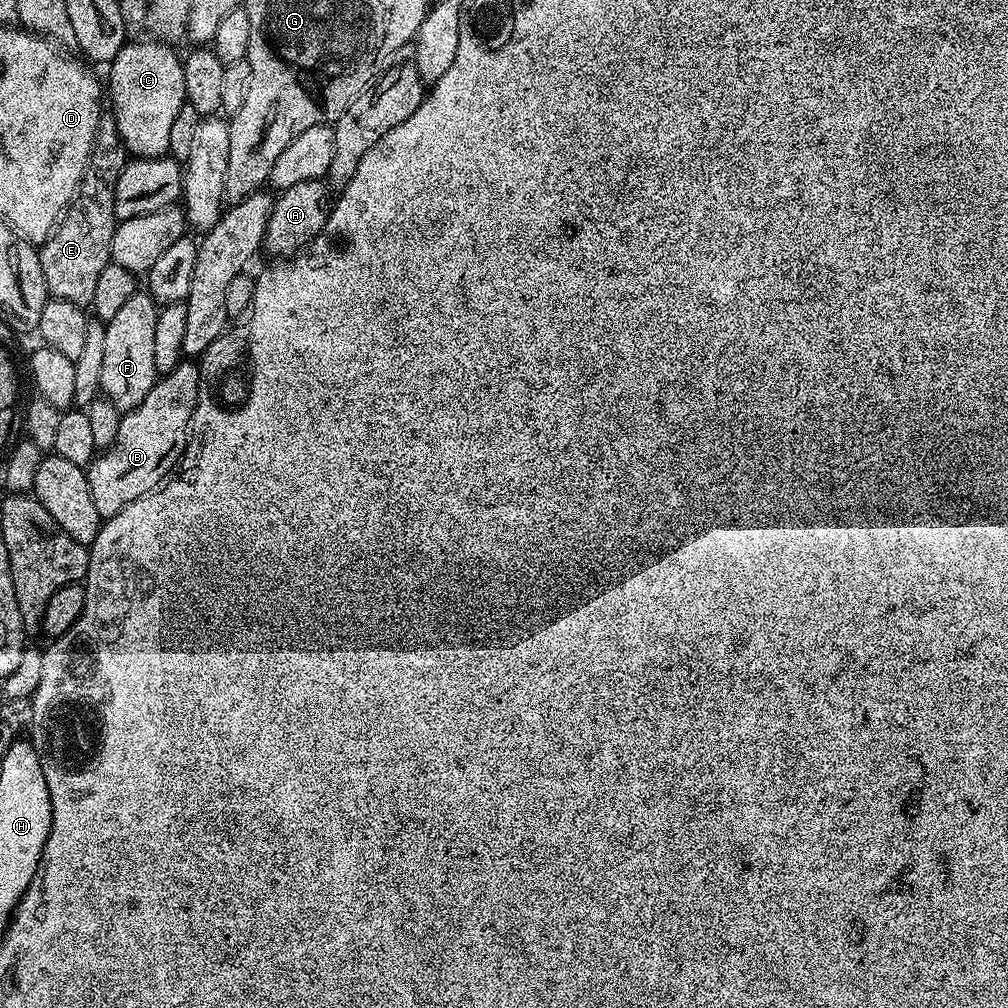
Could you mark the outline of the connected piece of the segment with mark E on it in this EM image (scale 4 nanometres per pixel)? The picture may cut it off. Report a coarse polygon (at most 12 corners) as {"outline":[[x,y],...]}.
{"outline":[[111,111],[64,213],[36,244],[45,297],[81,314],[113,259]]}

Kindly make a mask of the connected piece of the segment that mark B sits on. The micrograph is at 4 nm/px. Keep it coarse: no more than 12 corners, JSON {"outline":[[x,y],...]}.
{"outline":[[187,354],[120,420],[90,472],[115,510],[176,473],[192,439],[204,356]]}

